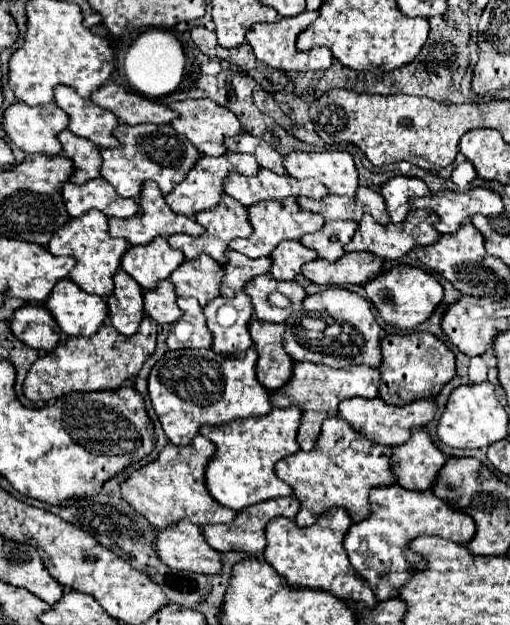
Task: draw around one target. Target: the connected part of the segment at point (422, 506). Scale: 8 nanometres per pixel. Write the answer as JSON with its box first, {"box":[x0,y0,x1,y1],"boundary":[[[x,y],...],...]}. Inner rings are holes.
{"box":[345,483,475,601],"boundary":[[[397,483],[385,487],[373,487],[369,493],[371,513],[359,523],[353,523],[345,535],[345,551],[355,571],[369,581],[377,601],[397,597],[403,581],[425,563],[421,557],[409,551],[409,541],[417,535],[437,535],[455,543],[469,543],[475,535],[475,523],[469,515],[451,509],[445,501],[431,491],[409,491]],[[387,575],[387,589],[379,589],[381,579]]]}

